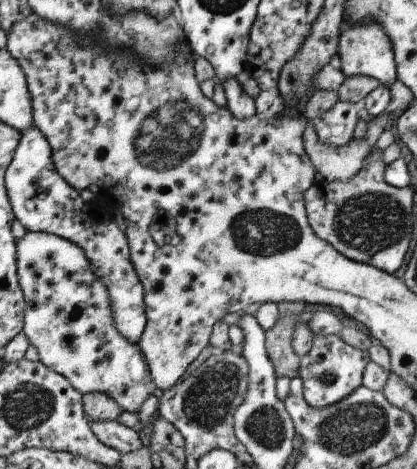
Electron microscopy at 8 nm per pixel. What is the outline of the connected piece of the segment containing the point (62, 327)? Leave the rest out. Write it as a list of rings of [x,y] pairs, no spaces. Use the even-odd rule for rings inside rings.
[[[26,232],[16,240],[16,266],[18,282],[26,298],[23,333],[38,350],[40,362],[48,370],[61,374],[70,384],[85,395],[102,393],[113,398],[123,411],[136,414],[157,386],[150,376],[139,344],[128,342],[116,330],[108,288],[94,274],[84,250],[65,238],[46,232]]]

